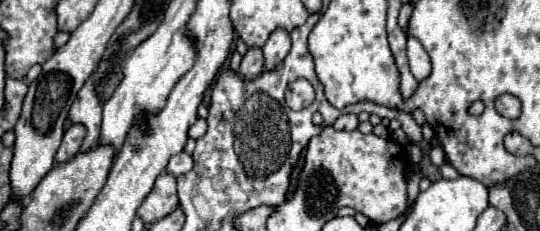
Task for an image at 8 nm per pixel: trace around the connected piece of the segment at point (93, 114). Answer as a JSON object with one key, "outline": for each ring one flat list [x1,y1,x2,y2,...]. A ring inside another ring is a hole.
{"outline":[[103,60,99,64,99,70,95,76,91,76,85,86,81,88,81,92,77,94,77,100,71,104,69,110,69,120,73,124,83,124,87,128,87,136,83,140,83,150,93,148,99,142,99,128,101,128,101,102,93,92,93,84,97,82,99,76,103,76,109,70,109,64]]}

